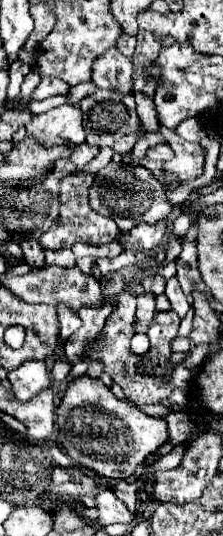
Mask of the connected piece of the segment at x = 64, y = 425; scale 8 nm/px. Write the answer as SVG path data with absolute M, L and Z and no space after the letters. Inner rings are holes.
M88 374L68 382L56 408L58 438L68 456L106 478L128 478L136 466L168 440L168 428L162 418L142 414L134 404L120 400L108 386Z

